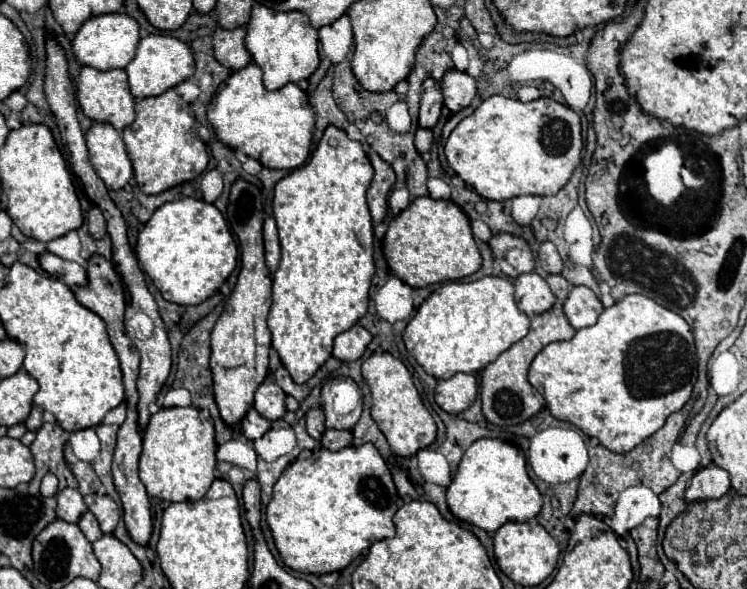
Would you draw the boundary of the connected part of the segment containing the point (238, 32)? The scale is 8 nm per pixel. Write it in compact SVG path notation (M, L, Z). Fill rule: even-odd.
M217 27L215 33L213 33L215 59L231 71L245 67L251 61L251 57L247 53L245 45L243 45L243 39L245 39L243 27L237 27L237 29L231 29L231 31Z

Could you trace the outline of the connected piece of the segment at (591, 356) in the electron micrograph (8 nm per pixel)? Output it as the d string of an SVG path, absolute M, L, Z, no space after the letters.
M645 295L623 297L605 309L595 325L579 329L573 339L547 345L529 367L529 383L543 395L551 415L573 423L589 437L597 437L613 453L631 451L659 431L665 419L689 401L695 377L697 357L691 327L681 315Z

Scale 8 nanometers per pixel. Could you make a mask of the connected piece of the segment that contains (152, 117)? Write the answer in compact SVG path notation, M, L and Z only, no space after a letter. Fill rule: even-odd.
M169 89L157 97L139 99L135 103L135 113L137 119L123 129L123 139L129 159L133 163L135 181L143 193L163 193L175 185L193 181L205 171L209 157L205 151L205 143L197 137L197 121L193 107L185 103L175 93L175 89Z

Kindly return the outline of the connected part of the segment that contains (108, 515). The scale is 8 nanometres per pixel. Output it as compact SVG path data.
M87 495L85 505L89 511L97 517L103 533L113 533L117 521L119 521L119 509L117 503L109 495Z

